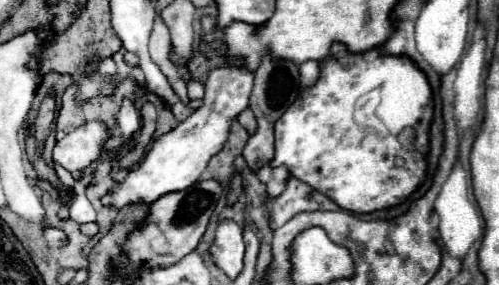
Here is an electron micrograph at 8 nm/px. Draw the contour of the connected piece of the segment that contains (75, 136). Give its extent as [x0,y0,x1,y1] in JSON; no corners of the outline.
[53,121,107,179]

